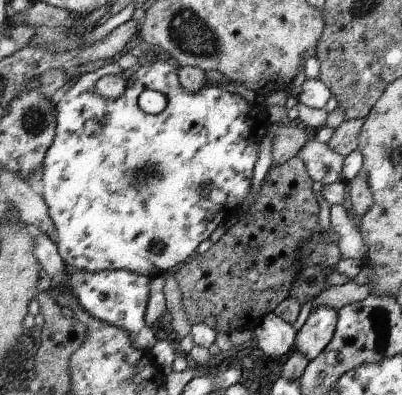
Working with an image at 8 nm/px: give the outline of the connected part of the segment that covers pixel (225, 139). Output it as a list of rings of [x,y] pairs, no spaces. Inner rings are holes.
[[[157,61],[141,66],[134,74],[125,79],[125,89],[120,97],[116,99],[100,97],[95,92],[97,80],[103,76],[109,76],[109,74],[116,74],[118,70],[117,64],[112,63],[103,66],[96,72],[81,76],[76,84],[67,90],[61,100],[55,103],[56,134],[43,162],[42,197],[47,203],[48,213],[55,227],[54,242],[65,265],[73,265],[79,270],[88,271],[125,269],[153,278],[171,271],[175,266],[177,268],[177,264],[183,264],[183,260],[187,260],[187,256],[193,254],[193,250],[199,246],[199,242],[209,238],[214,228],[217,228],[221,223],[233,224],[237,220],[239,215],[237,210],[239,210],[241,202],[247,196],[252,185],[253,168],[255,168],[255,162],[258,159],[259,145],[271,126],[272,116],[269,116],[269,112],[272,110],[265,108],[260,100],[255,104],[247,102],[247,98],[243,98],[240,92],[233,91],[231,88],[224,90],[219,86],[207,86],[191,94],[179,84],[179,78],[177,78],[179,68],[176,69],[167,61]],[[143,90],[161,92],[166,98],[165,109],[156,115],[145,113],[137,103],[137,98]],[[203,183],[211,183],[211,190],[206,197],[201,196],[203,189],[201,184]],[[158,245],[160,245],[160,249],[156,251],[155,247]]]

